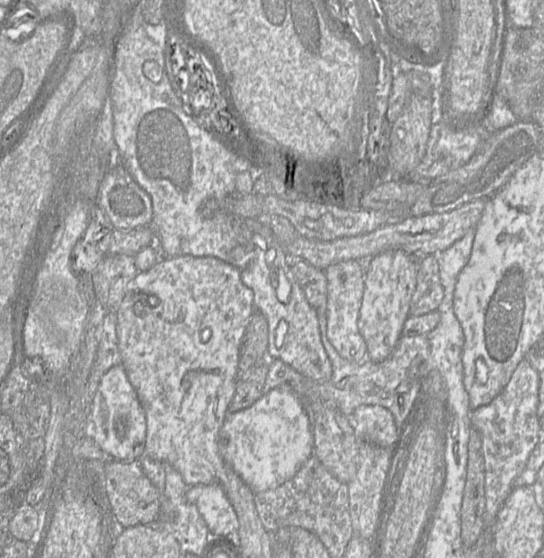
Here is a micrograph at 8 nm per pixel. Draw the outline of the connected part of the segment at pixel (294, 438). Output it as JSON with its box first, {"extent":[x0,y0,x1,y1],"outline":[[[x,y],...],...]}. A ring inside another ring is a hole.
{"extent":[219,384,314,493],"outline":[[[289,384],[263,394],[250,407],[228,413],[219,434],[224,460],[254,493],[274,489],[295,476],[314,454],[309,416]]]}

